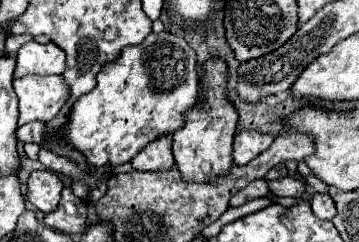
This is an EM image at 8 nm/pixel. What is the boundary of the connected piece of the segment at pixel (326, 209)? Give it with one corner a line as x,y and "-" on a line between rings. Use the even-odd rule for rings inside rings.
314,194
312,196
312,210
314,214
320,218
320,220
332,220
334,214
336,214
336,206
334,206
334,200
326,194

